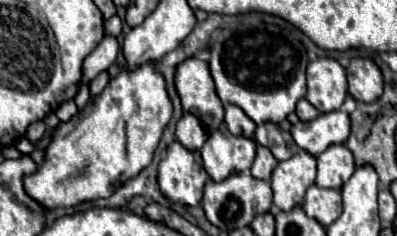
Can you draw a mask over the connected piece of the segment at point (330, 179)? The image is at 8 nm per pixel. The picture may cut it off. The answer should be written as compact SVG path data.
M342 143L330 145L316 159L318 159L318 177L316 177L318 187L340 189L356 171L354 155L350 155L350 149Z

